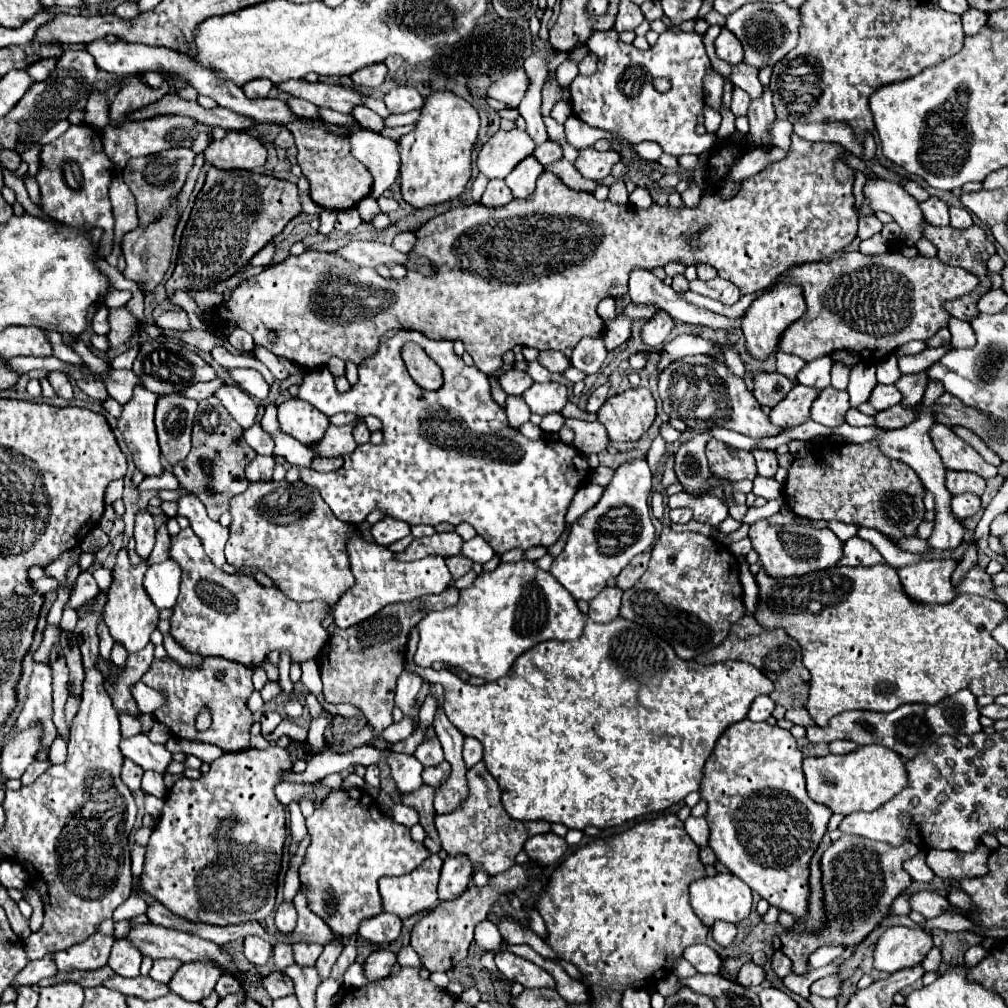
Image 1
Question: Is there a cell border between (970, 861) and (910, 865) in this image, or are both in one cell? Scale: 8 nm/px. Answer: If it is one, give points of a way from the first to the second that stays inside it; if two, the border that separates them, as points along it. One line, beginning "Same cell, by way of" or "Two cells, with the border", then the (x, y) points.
Two cells, with the border (926, 853), (927, 866), (931, 867), (931, 870), (935, 872), (936, 877)

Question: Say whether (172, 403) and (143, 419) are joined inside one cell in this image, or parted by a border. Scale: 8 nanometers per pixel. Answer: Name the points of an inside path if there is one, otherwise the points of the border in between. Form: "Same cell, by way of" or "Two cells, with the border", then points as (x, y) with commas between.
Two cells, with the border (158, 397), (154, 413), (154, 423), (156, 426), (158, 443), (162, 455)

